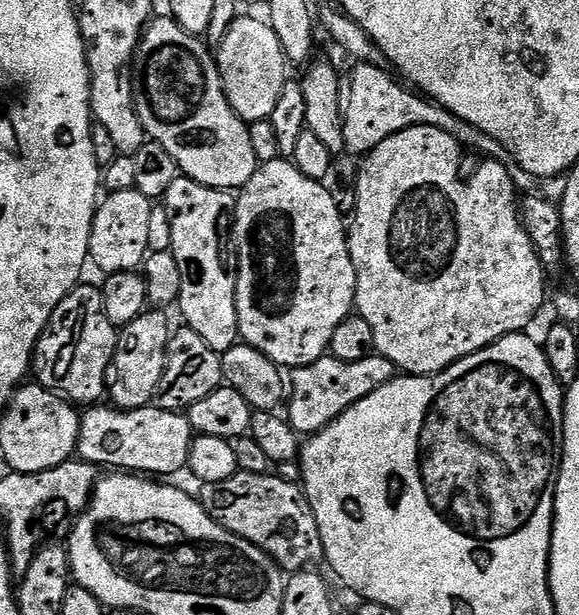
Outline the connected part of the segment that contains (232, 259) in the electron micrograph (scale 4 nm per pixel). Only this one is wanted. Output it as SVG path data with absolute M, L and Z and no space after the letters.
M179 177L172 181L168 193L164 196L164 206L172 225L172 245L170 252L176 257L176 266L180 269L180 297L177 310L182 310L181 322L191 327L216 352L232 349L240 342L238 333L238 314L236 313L236 293L238 292L238 264L232 248L234 238L234 205L236 199L231 192L220 191L216 187L205 187L194 179Z

